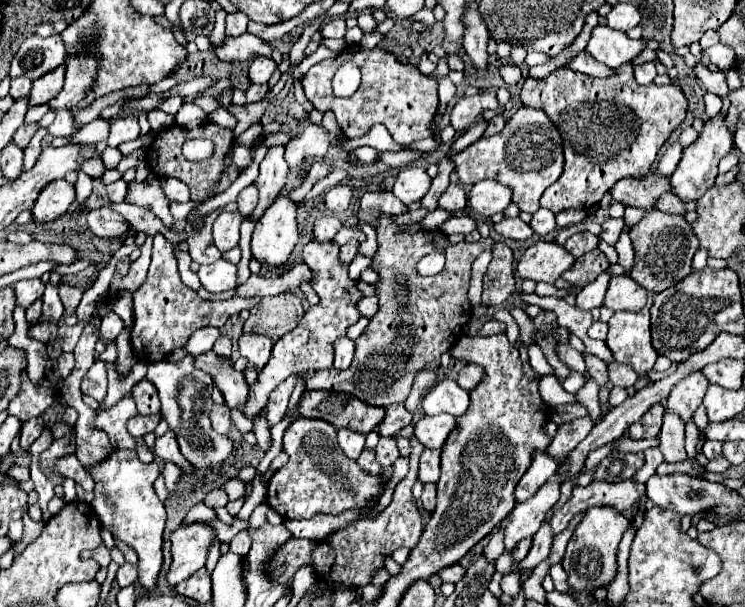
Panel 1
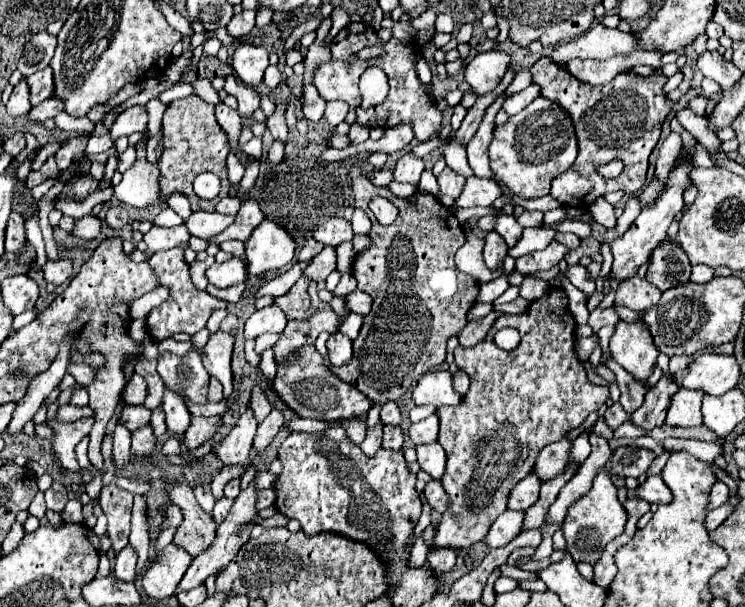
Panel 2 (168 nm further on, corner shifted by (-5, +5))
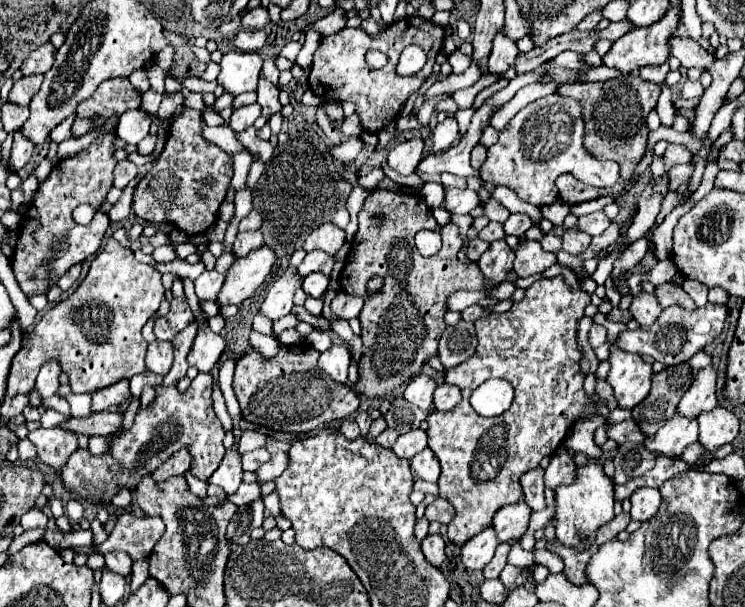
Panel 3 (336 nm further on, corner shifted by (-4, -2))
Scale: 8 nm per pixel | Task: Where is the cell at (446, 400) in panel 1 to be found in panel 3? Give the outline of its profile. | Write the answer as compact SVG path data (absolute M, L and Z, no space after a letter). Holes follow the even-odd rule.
M420 373L416 375L416 379L412 379L412 383L408 383L404 391L404 399L424 411L434 411L434 397L432 397L434 389L436 389L436 381Z

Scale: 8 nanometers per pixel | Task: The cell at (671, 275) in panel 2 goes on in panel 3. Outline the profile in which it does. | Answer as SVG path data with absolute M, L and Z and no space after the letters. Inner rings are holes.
M672 281L658 285L656 291L654 291L654 295L656 295L660 307L682 305L682 307L686 307L686 309L696 309L692 297L690 297L690 295L688 295L680 285L676 285L676 283L672 283Z

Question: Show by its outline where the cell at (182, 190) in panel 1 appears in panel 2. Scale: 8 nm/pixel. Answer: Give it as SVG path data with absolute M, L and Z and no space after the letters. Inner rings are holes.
M173 194L173 196L167 198L167 204L169 204L183 220L187 220L187 218L191 216L191 208L189 208L187 196L183 196L183 194Z

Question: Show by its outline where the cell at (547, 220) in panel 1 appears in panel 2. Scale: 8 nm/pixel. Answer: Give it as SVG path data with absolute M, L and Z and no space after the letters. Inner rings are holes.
M523 212L519 216L515 216L519 224L523 226L541 226L543 224L543 212Z

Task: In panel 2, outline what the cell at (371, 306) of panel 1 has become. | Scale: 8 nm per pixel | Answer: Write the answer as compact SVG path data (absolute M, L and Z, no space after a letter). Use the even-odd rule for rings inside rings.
M353 290L345 296L345 302L347 302L347 308L355 314L361 314L361 316L367 316L369 310L371 310L371 296L361 292L361 290Z

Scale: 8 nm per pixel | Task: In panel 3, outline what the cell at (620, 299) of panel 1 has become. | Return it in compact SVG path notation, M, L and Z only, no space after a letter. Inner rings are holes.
M638 293L634 299L632 299L632 305L630 305L630 313L632 317L640 323L640 325L652 325L658 315L660 315L660 305L656 303L656 297L650 295L650 293Z

